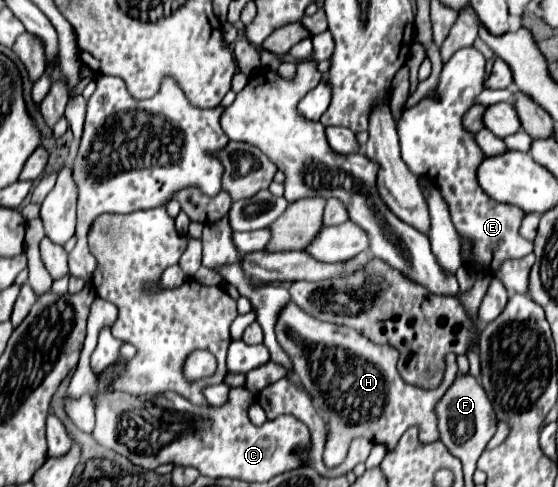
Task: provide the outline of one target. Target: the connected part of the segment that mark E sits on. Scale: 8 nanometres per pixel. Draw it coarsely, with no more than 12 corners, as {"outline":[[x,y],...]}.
{"outline":[[474,46],[398,122],[402,160],[434,180],[476,262],[530,254],[524,212],[480,190],[462,116],[482,92]]}

